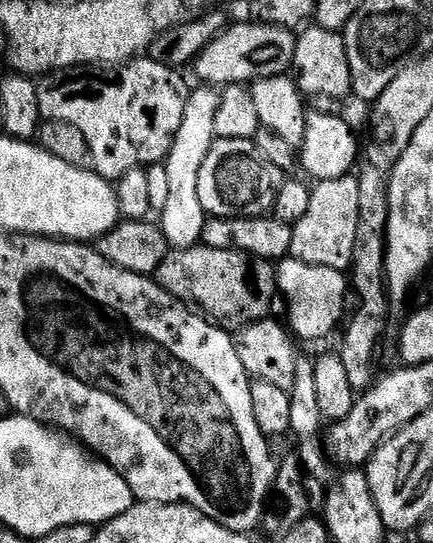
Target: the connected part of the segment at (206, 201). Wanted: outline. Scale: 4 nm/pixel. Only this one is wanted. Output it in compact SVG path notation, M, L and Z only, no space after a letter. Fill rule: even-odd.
M216 139L215 145L205 154L205 162L201 162L201 174L197 178L197 198L201 202L204 213L217 220L232 220L242 216L262 216L272 211L277 195L277 173L267 167L265 161L255 154L255 146L249 140Z

